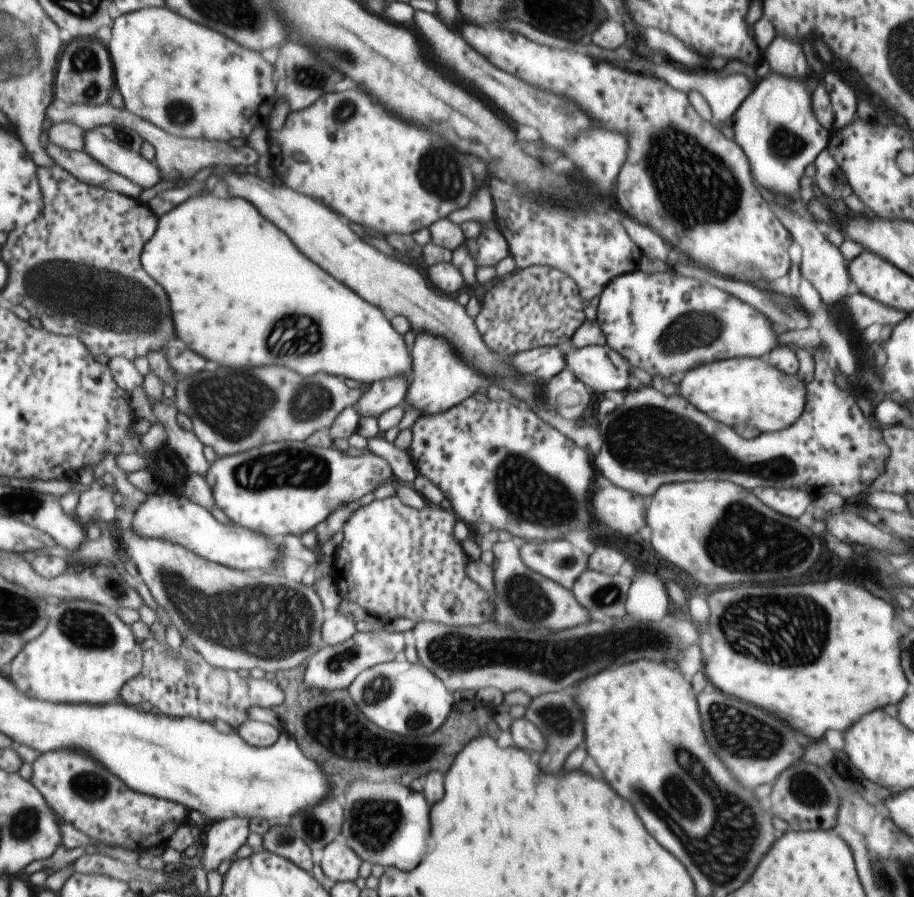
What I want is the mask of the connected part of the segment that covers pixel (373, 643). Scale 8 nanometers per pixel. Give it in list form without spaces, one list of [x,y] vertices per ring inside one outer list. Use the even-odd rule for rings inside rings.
[[[374,624],[375,632],[358,632],[349,642],[340,645],[324,645],[317,653],[315,653],[309,661],[303,672],[303,680],[307,680],[307,684],[311,684],[313,688],[327,688],[327,690],[337,690],[337,688],[349,688],[357,674],[361,674],[363,670],[367,670],[373,665],[389,662],[394,656],[397,656],[403,648],[402,632],[387,632],[383,629],[383,624]]]

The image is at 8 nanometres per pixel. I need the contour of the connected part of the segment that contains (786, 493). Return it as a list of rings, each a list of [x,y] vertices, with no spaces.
[[[755,488],[755,496],[763,504],[776,512],[781,512],[790,518],[799,517],[805,511],[806,505],[811,501],[811,496],[803,490],[775,490],[775,488]]]

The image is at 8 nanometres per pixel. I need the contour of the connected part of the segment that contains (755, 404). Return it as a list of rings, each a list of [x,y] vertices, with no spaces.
[[[736,357],[710,364],[695,366],[683,372],[679,384],[676,385],[679,396],[689,401],[689,404],[700,409],[705,416],[712,417],[714,421],[729,425],[735,429],[737,425],[747,425],[756,428],[760,433],[779,432],[783,428],[796,423],[807,406],[807,390],[796,375],[789,375],[768,364],[762,357]]]

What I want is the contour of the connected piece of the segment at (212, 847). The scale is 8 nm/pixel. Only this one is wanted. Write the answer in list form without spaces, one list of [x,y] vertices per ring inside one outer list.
[[[227,818],[215,821],[204,836],[204,855],[200,862],[209,874],[219,868],[221,862],[233,860],[241,846],[247,844],[251,834],[249,818]]]

